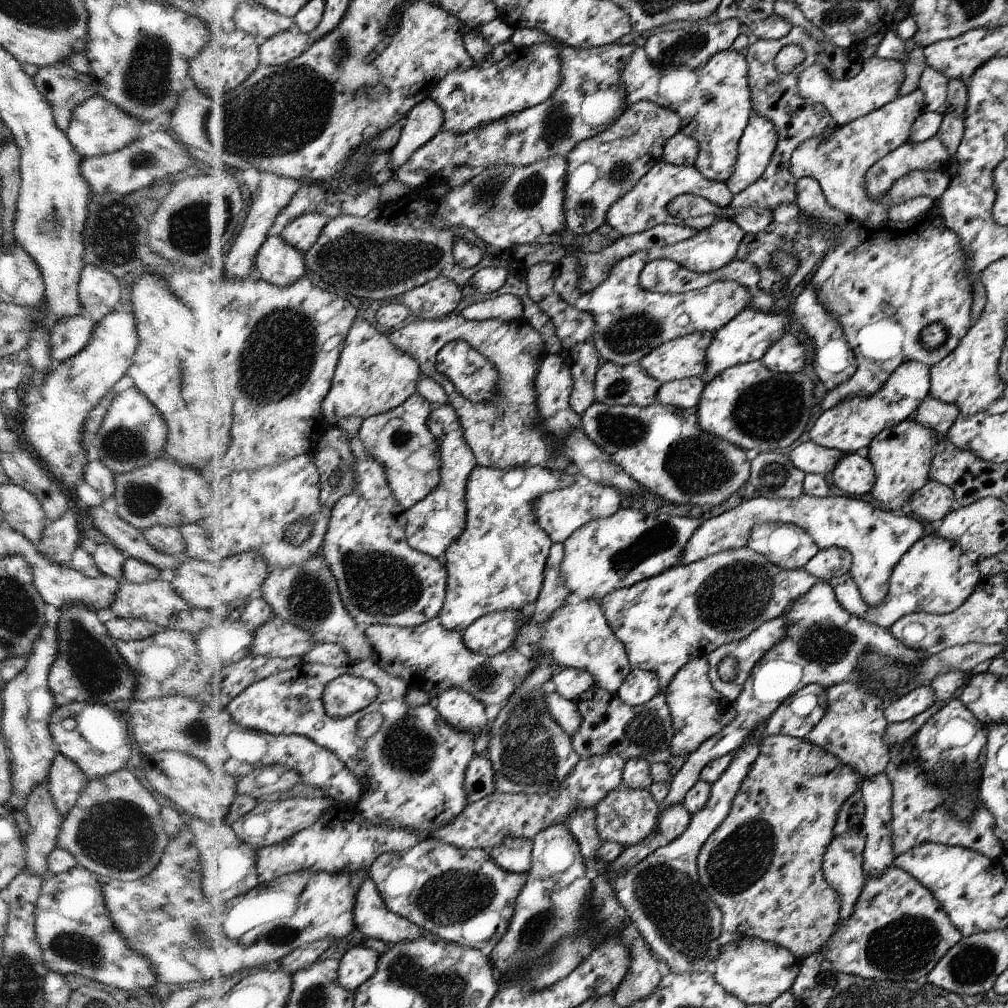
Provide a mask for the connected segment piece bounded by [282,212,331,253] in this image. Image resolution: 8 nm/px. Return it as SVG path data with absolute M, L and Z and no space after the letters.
M312 212L306 216L300 216L298 220L292 222L282 233L282 238L296 246L304 253L310 252L320 240L324 229L330 224L331 218L320 212Z

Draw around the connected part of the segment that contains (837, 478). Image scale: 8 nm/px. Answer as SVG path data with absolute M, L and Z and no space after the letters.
M844 453L831 473L832 482L852 496L870 494L876 482L872 463L858 453Z

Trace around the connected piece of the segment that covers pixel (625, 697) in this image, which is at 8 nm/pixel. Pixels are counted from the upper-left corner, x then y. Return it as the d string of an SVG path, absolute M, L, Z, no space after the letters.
M631 669L631 674L620 685L619 698L630 706L646 704L660 691L660 680L656 672L650 670Z

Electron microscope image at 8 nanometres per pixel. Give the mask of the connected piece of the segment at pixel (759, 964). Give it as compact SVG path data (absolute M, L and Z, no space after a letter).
M738 936L723 946L712 973L729 992L748 1005L770 1006L780 994L791 989L802 968L802 960L792 950L762 938Z

